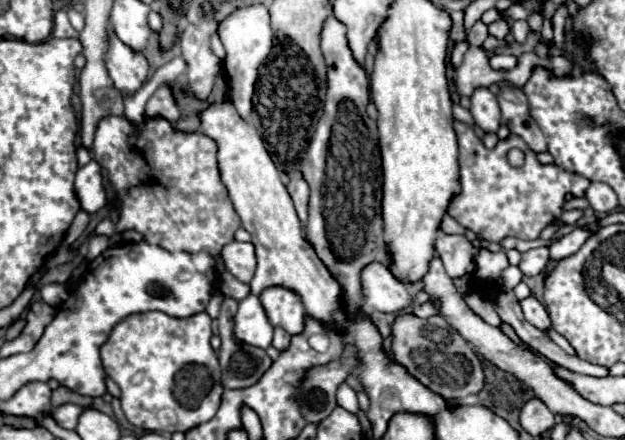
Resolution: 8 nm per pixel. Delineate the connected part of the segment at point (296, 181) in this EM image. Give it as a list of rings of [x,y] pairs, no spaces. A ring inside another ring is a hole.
[[[299,171],[291,173],[291,183],[287,185],[287,191],[293,199],[293,205],[297,209],[297,215],[301,219],[301,225],[305,225],[307,221],[307,201],[309,201],[309,185],[305,183],[305,179],[301,177]]]

